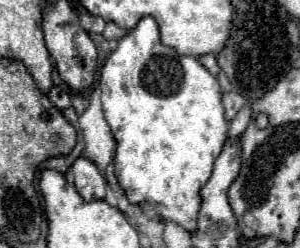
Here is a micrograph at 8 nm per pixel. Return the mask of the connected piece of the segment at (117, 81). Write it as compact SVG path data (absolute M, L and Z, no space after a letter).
M145 16L125 38L119 40L115 52L101 70L101 104L105 120L117 140L115 174L131 204L149 204L161 220L171 220L187 232L197 230L197 212L201 208L199 190L207 184L213 162L219 156L229 122L221 108L221 88L217 78L193 56L181 56L159 40L159 26Z

